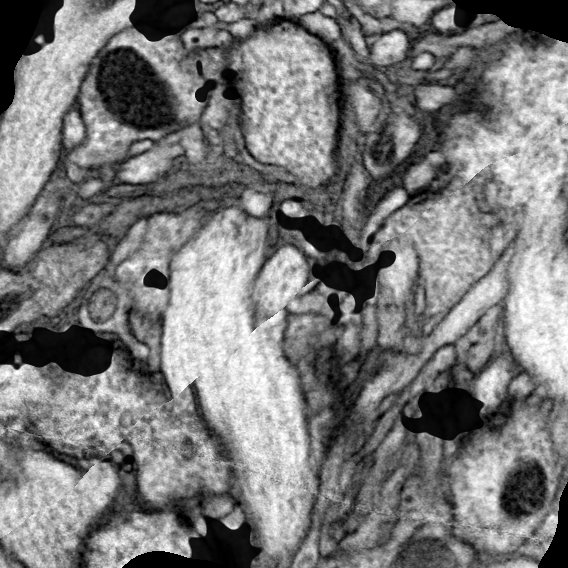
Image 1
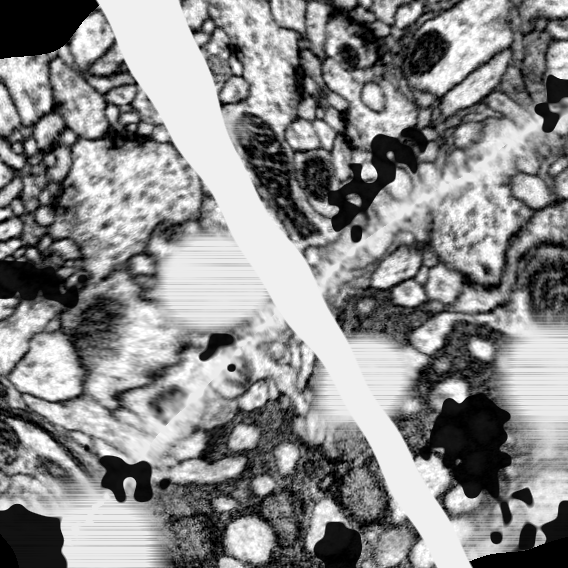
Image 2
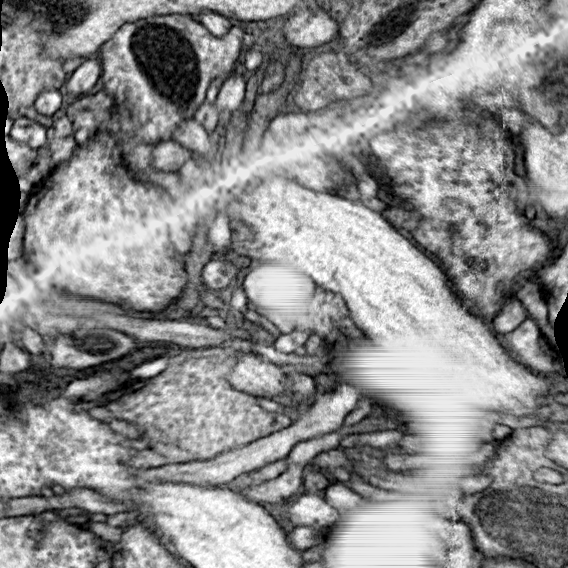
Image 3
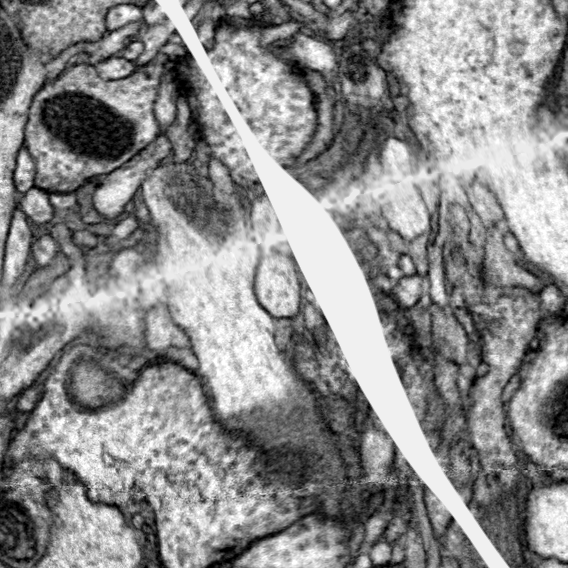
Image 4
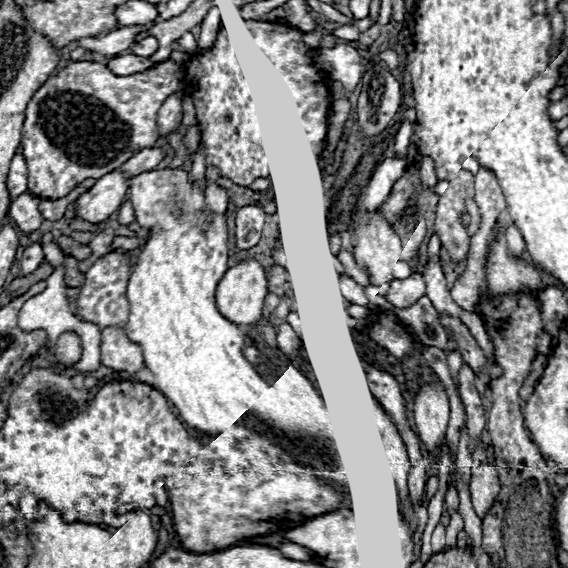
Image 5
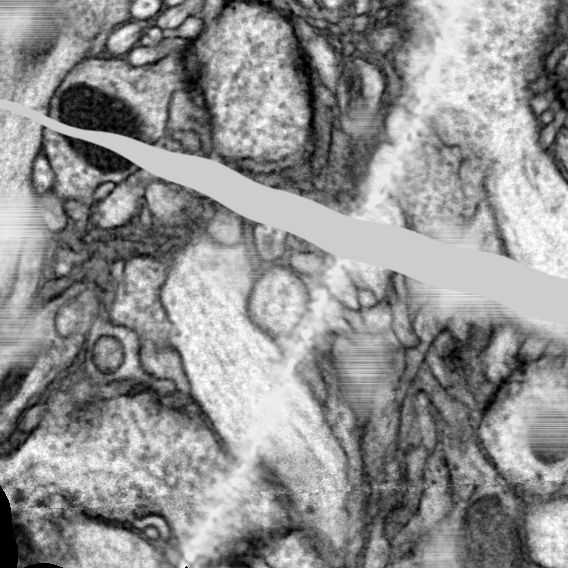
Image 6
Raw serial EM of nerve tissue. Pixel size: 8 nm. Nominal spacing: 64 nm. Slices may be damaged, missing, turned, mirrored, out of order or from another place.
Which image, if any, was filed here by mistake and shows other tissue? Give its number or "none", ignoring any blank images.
2

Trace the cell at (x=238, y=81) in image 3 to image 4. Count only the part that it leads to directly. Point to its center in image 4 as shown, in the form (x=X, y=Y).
(x=110, y=197)

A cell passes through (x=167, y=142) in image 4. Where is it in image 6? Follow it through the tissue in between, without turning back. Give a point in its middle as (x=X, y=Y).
(x=139, y=182)

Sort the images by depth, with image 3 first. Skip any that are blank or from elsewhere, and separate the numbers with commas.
3, 1, 6, 5, 4

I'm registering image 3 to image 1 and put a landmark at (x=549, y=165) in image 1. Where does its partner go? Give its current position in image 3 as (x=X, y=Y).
(x=67, y=467)

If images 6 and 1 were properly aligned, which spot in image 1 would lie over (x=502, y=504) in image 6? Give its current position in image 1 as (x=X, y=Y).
(x=447, y=548)

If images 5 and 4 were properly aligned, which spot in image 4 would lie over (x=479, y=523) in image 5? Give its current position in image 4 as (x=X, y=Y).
(x=436, y=536)

